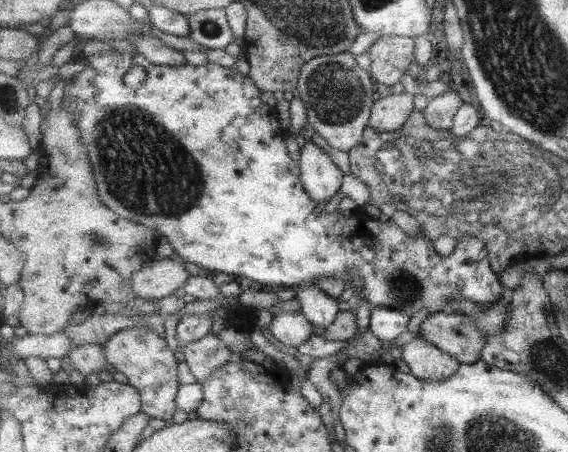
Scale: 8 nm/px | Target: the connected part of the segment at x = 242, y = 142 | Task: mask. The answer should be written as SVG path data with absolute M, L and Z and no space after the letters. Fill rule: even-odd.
M110 51L109 53L93 53L87 58L84 69L66 80L63 100L65 108L81 112L77 127L81 132L80 139L88 151L88 158L93 168L94 178L98 183L98 193L102 203L127 220L154 228L158 234L167 237L173 251L189 263L194 263L209 271L215 270L239 276L246 283L252 282L251 285L255 287L258 287L258 284L260 286L270 284L292 286L292 284L304 284L304 282L314 282L320 278L329 279L330 277L342 279L347 287L354 287L356 291L360 291L372 306L406 311L412 320L422 308L426 308L429 312L428 316L448 312L446 306L448 300L470 300L482 308L497 303L500 299L504 299L505 295L510 294L506 288L502 287L500 278L490 263L490 249L484 238L461 236L454 251L448 256L442 256L434 250L434 241L424 235L422 228L417 236L410 236L384 217L377 220L369 217L364 220L362 216L352 214L342 216L337 211L327 214L323 210L316 210L318 208L316 201L310 197L310 193L306 193L305 185L302 185L301 163L292 160L286 150L286 138L290 134L278 124L275 109L262 102L262 93L261 88L257 87L248 74L237 72L235 68L226 68L214 63L200 66L159 65L150 62L140 53ZM135 66L143 66L148 73L146 82L140 88L129 87L125 81L126 75Z

